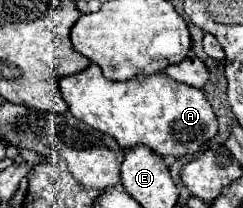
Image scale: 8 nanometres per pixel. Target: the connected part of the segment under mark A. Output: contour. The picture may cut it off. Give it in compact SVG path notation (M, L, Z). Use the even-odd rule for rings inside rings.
M90 64L84 72L62 78L60 88L72 116L94 130L114 136L122 148L146 144L160 156L180 158L198 154L218 134L218 120L204 90L176 82L164 72L114 82L104 78L96 64Z

